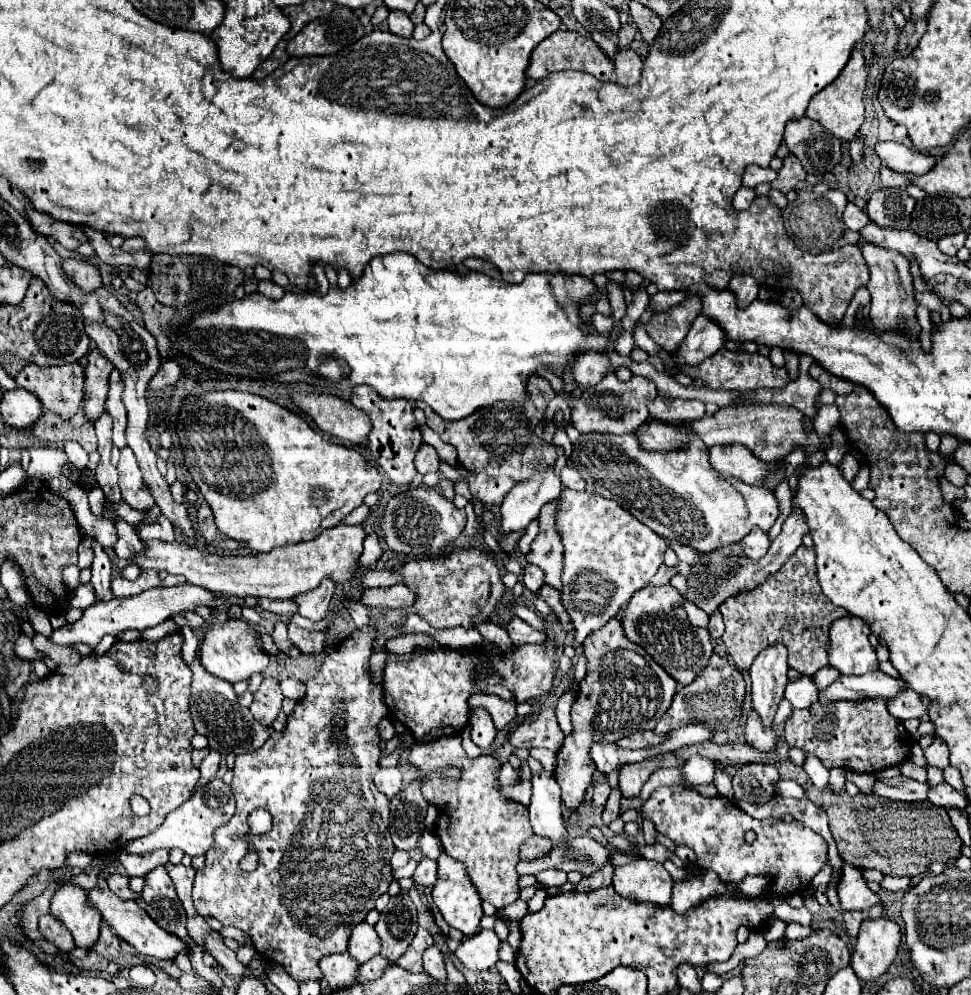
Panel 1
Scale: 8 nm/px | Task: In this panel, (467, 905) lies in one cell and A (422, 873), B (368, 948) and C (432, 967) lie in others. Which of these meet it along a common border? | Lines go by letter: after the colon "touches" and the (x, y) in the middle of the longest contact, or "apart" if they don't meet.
A: touches (437, 872)
B: apart
C: apart

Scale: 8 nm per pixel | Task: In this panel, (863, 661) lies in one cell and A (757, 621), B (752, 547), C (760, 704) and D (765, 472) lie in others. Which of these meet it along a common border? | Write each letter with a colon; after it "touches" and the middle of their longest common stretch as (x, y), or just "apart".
A: touches (829, 636)
B: apart
C: apart
D: apart

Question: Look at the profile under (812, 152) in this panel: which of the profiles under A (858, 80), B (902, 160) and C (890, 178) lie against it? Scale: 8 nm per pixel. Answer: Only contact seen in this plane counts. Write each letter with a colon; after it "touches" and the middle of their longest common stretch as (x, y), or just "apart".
A: touches (824, 127)
B: apart
C: apart

